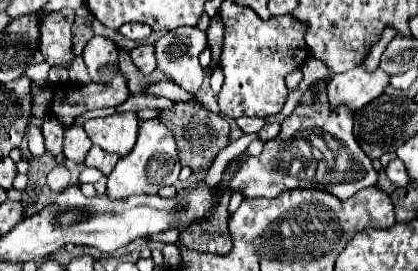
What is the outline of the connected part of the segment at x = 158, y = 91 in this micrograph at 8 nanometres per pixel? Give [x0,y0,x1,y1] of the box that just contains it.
[143,82,195,102]

